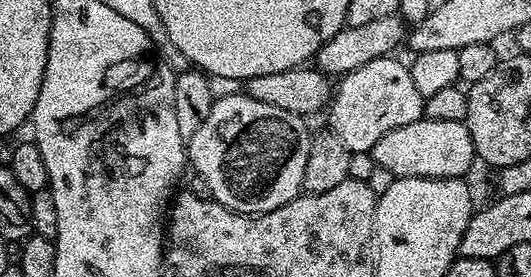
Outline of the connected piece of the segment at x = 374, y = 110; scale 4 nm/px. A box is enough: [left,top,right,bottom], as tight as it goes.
[325,55,424,154]

